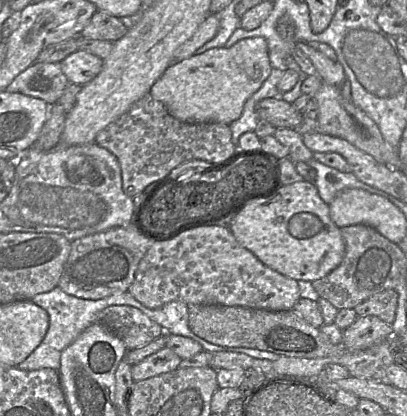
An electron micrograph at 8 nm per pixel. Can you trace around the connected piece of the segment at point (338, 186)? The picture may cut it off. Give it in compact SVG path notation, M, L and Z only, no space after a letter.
M314 157L308 162L316 172L315 187L319 193L320 198L329 205L334 198L343 190L349 188L360 188L370 193L383 195L387 198L390 195L369 187L368 185L359 181L352 172L343 173L334 168L326 166L316 160Z

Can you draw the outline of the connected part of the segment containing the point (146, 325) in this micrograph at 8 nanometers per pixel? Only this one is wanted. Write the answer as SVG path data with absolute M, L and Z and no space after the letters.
M114 305L100 313L101 323L123 341L127 351L143 347L164 334L164 329L141 310Z

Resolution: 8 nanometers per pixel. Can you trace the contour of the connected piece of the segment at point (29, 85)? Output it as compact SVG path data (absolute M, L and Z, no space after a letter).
M36 61L21 72L6 90L38 98L52 105L57 102L69 84L60 63Z

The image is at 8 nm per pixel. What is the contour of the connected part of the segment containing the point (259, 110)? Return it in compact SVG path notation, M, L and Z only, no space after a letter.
M281 96L260 101L256 105L256 114L258 119L270 123L276 129L296 128L305 121L303 114Z

